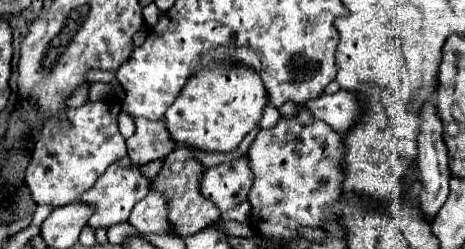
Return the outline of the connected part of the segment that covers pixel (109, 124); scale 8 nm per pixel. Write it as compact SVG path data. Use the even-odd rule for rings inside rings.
M87 101L77 109L65 111L71 127L63 127L59 117L51 117L43 127L41 137L35 143L33 159L27 167L25 183L31 199L37 205L61 207L77 203L79 197L93 187L103 171L119 161L125 153L125 139L117 129L117 117L121 111L119 101Z

